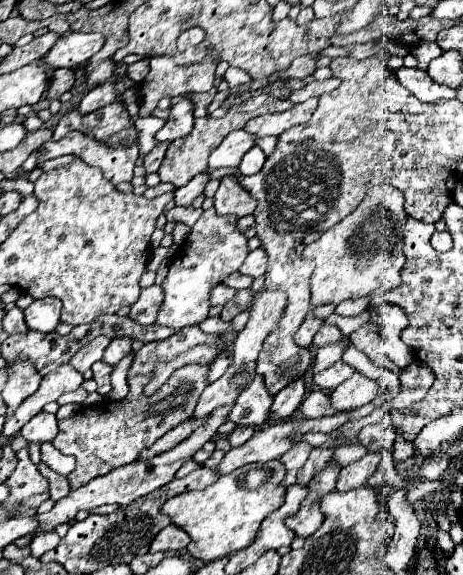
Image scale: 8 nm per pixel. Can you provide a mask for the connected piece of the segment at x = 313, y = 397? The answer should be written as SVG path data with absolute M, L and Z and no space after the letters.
M322 390L310 392L304 402L302 402L302 414L304 418L320 418L320 416L330 416L336 414L334 408L330 406L330 398Z

